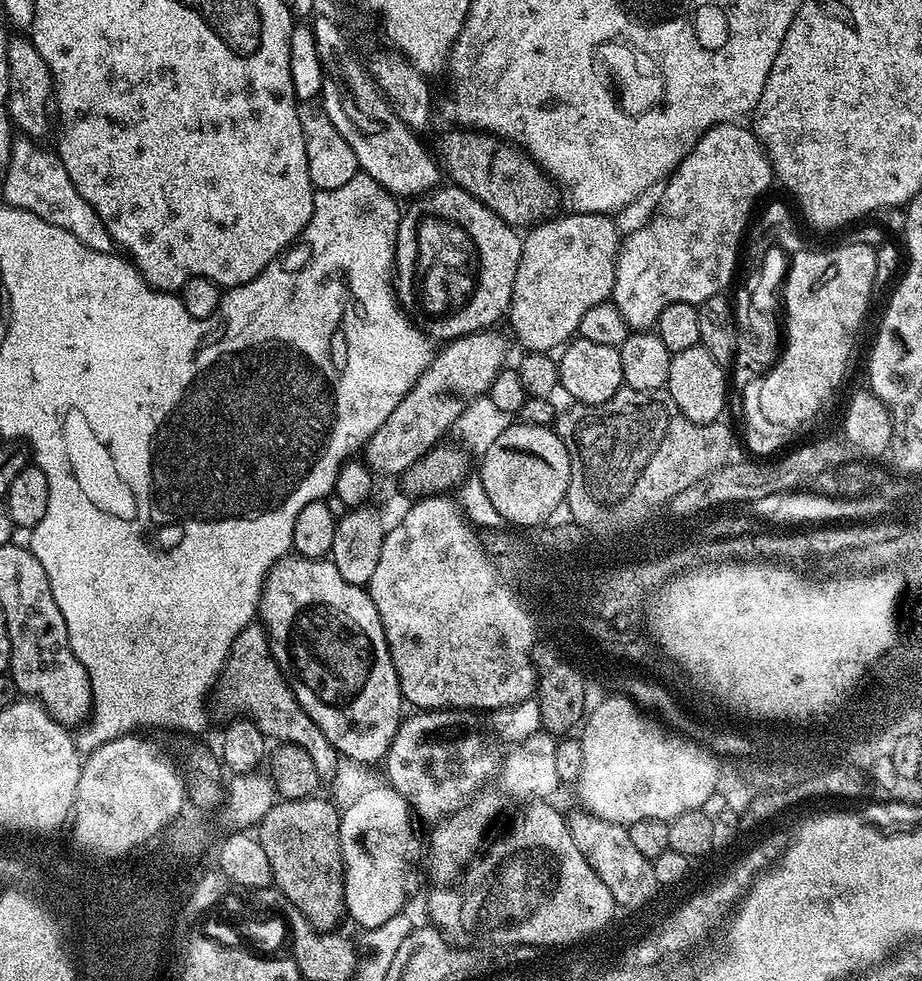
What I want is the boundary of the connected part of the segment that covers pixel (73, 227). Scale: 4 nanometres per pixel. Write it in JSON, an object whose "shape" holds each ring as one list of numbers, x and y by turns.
{"shape":[[20,138,12,145,12,152,8,156,8,168,2,173,4,180,3,203,9,208,21,208,30,214,38,214,46,222,54,226,62,226,78,242,90,246,90,250,99,252,112,252,114,241,112,235,106,230,102,218,78,194,74,182,66,174,64,164,59,155,43,152,31,139]]}

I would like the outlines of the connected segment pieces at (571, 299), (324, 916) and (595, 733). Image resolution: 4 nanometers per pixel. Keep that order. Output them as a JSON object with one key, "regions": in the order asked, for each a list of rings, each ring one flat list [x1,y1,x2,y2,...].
{"regions":[[[577,211,571,215,549,218,527,229,522,236,522,254,518,258,518,274,514,274,510,317,521,346,528,352,551,353,552,348,559,349,569,343,580,331,582,314,586,314,590,306,598,306,612,298,622,233,611,215]],[[317,794,315,796,307,796,306,798,298,798,297,800,281,800,277,799,276,804,270,810,270,814,266,814,266,818,262,818,258,825,258,839,262,849,266,850,266,856,270,862,270,870,272,871,272,878,275,887,278,889,281,897,285,896,290,903,293,904,295,911,311,927,317,930,332,930,337,927,336,923,341,919,345,919,346,913,344,910,344,863,342,862,342,850,340,849,340,814,341,809,335,808,328,800,323,800,323,795]],[[610,694,600,701,602,707,592,714,592,725,583,726,578,739,582,746,582,774,578,781,583,807,600,818,615,824,629,825,642,818,658,818,673,821,683,808,690,809,704,799,708,788,702,784,697,773,700,760,707,754,705,746,698,744,692,748,687,735,665,726,659,719,651,720,649,713,637,704,631,696]]]}

